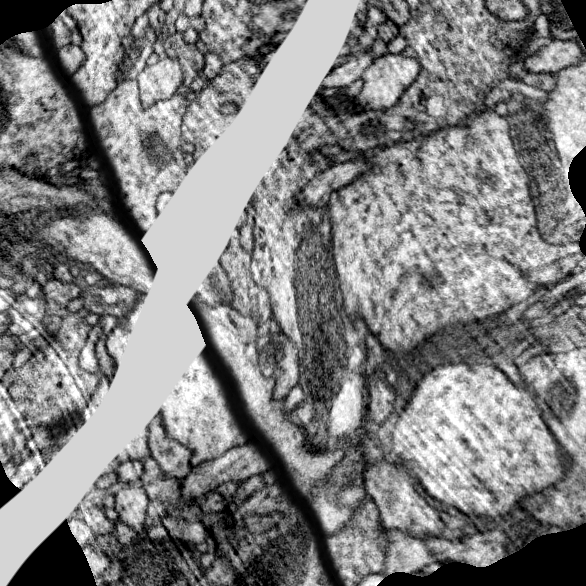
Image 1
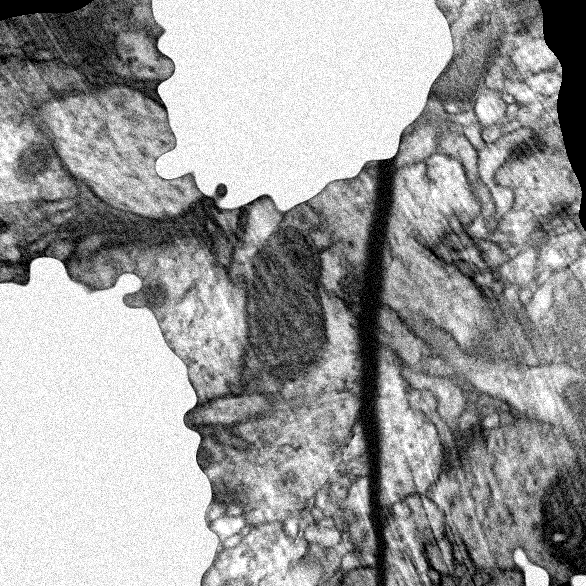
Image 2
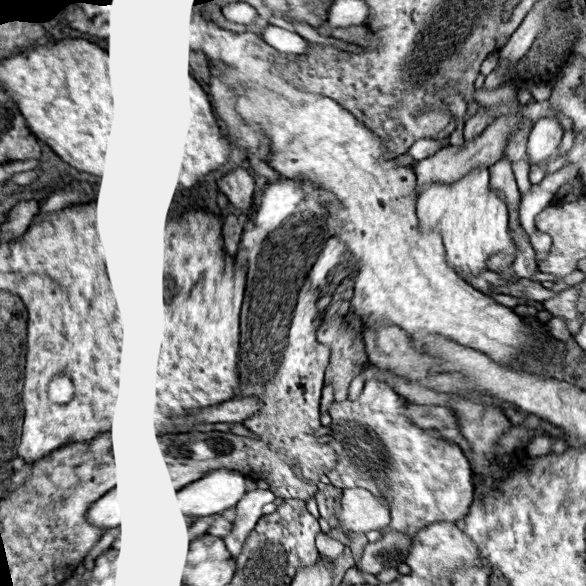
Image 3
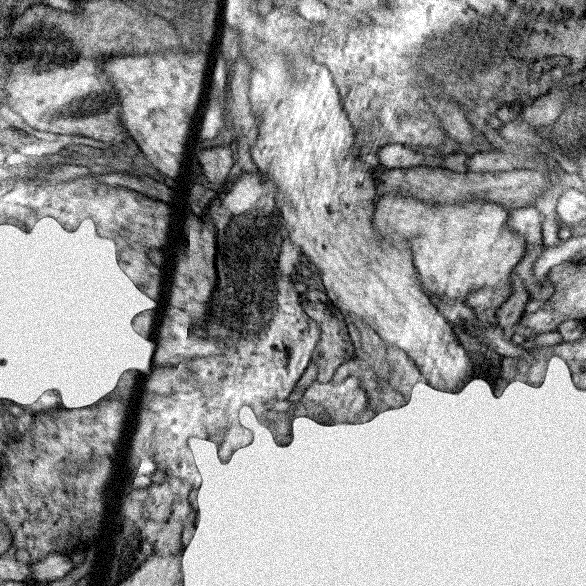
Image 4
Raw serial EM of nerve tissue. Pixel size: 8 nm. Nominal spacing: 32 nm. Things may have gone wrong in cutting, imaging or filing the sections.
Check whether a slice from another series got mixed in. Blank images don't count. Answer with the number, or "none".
none

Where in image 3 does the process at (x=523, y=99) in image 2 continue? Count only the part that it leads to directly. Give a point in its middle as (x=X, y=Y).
(x=580, y=114)

